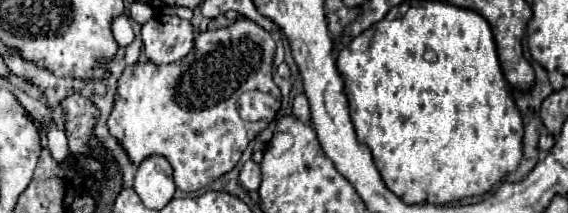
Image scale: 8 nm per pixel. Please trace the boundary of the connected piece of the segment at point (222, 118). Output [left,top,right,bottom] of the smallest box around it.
[108,16,282,190]

